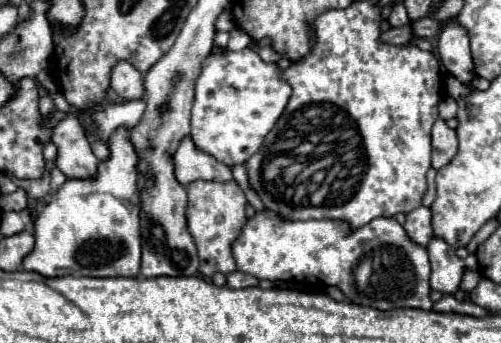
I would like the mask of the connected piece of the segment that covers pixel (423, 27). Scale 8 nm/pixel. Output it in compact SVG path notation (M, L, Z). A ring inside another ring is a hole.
M422 18L422 20L412 22L410 28L414 28L414 36L420 36L420 38L432 38L432 36L438 32L440 22L430 20L430 18Z

